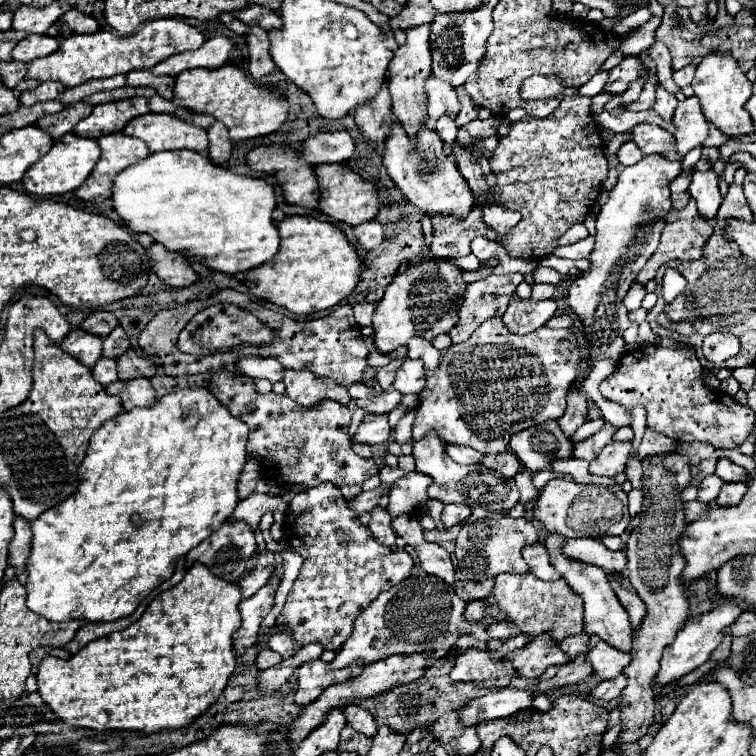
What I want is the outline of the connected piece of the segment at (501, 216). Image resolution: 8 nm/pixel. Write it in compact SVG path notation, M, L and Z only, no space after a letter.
M490 206L484 208L484 222L494 228L498 234L506 234L512 226L516 226L520 222L520 212L508 210L508 208L500 208L500 206Z

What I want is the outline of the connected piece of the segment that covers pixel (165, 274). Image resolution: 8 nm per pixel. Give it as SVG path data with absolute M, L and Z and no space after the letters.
M152 244L148 248L150 260L152 260L152 270L154 274L168 286L190 286L192 282L198 280L198 274L192 270L188 258L182 252L172 252L162 248L160 244Z

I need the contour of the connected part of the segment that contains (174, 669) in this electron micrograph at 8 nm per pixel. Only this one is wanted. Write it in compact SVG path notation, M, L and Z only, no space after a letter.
M194 564L174 588L156 596L140 620L122 632L90 642L68 660L46 656L38 666L38 692L54 714L70 726L106 730L138 730L152 734L188 726L208 710L224 690L236 666L234 632L240 628L238 604L242 590L238 584L212 576L204 564Z

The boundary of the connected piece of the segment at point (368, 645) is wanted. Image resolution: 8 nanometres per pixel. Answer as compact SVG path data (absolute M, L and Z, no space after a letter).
M412 574L402 584L396 584L388 592L382 592L362 614L354 620L352 636L342 644L342 650L330 662L330 668L344 668L356 660L364 660L364 664L378 662L390 654L414 654L424 650L434 650L428 660L432 666L438 658L446 656L454 646L460 634L474 634L478 640L488 642L486 626L482 622L466 622L464 608L466 600L462 600L450 584L442 578L430 574Z

